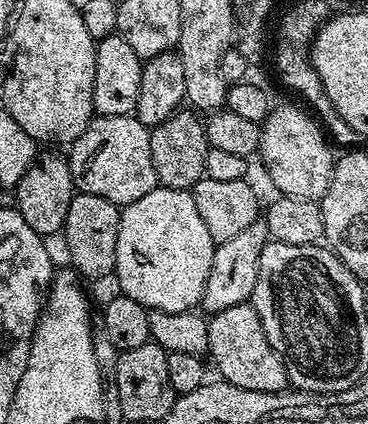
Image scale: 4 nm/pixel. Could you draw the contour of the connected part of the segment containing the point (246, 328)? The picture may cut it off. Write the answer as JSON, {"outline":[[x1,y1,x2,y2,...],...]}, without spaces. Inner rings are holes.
{"outline":[[251,303,227,307,227,311,219,311,208,318,209,340,208,356,217,364,220,380,229,385,243,387,247,391,260,393,283,393,289,385,289,376,285,370,283,359,267,343,267,334,263,331,263,323,259,323,259,315]]}

